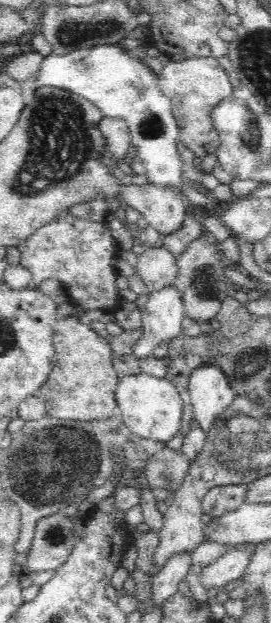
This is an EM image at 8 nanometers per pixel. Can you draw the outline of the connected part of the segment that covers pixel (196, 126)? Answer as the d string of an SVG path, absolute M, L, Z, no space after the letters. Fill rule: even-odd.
M194 57L186 58L182 62L168 61L162 72L156 76L158 89L172 102L172 111L179 130L177 140L189 148L196 157L215 154L221 138L213 125L211 112L233 92L234 87L229 74L214 58Z

